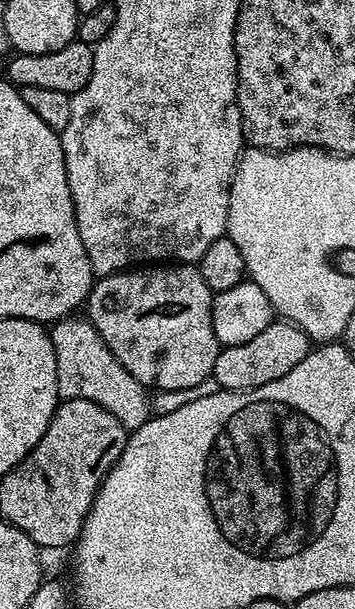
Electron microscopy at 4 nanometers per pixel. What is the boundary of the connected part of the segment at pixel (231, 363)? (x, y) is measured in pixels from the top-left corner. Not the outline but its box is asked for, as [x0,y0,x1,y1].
[213,318,312,392]

